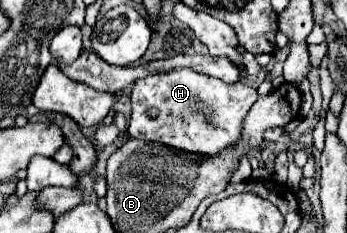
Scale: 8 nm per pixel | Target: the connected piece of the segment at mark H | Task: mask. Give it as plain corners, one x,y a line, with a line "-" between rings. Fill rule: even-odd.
173,69
163,75
149,75
133,85
133,115
129,135
133,139
157,141
189,153
215,155
239,139
243,119
257,97
257,89
247,83
237,81
227,85
221,79
197,73
193,69
-
153,109
157,111
157,117
149,115

